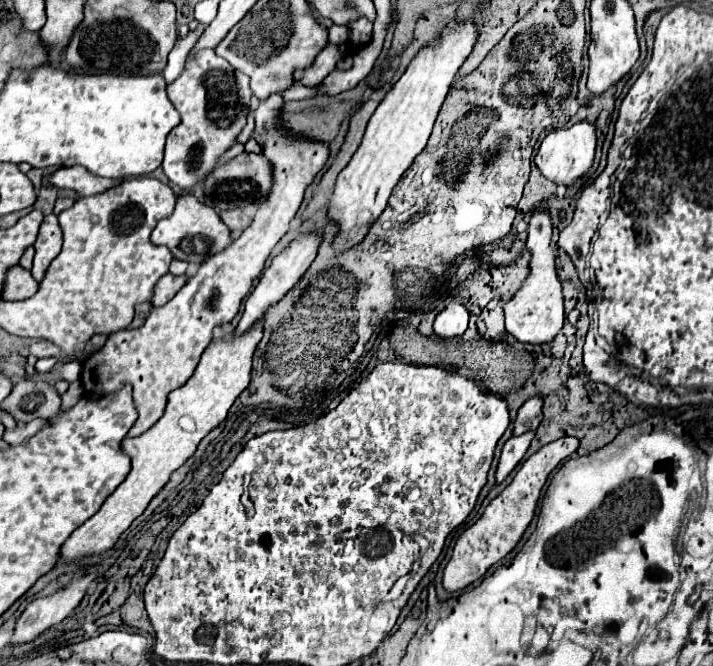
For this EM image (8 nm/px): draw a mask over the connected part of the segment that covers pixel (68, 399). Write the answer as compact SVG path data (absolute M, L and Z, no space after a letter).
M80 380L70 384L67 392L61 395L61 408L63 410L73 407L79 399L84 395L84 391L81 387L84 387Z

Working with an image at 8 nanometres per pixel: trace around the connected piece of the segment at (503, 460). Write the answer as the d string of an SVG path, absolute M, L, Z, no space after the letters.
M525 432L521 436L511 436L505 442L505 446L501 450L499 464L497 464L497 472L495 472L497 484L501 484L511 474L511 470L521 462L521 458L525 456L525 452L527 452L533 436L535 436L535 432Z

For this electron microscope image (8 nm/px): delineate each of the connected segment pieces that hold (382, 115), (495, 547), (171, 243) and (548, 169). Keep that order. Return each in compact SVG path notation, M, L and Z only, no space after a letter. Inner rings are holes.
M465 22L463 26L449 24L441 32L441 46L435 44L423 48L373 112L363 142L347 168L343 168L337 176L333 196L327 204L327 218L339 228L331 242L333 252L343 254L367 238L373 222L377 222L385 210L393 188L419 156L419 152L423 152L453 76L469 56L475 38L477 32L471 22Z
M565 436L565 438L559 438L559 440L543 446L541 450L537 450L533 456L529 456L525 460L521 470L515 474L513 482L497 498L493 498L489 502L489 506L485 508L483 516L457 538L451 560L447 562L445 572L443 572L443 588L445 590L457 592L457 590L467 588L475 580L479 580L495 562L505 558L515 548L515 544L521 540L529 522L535 516L537 502L541 498L541 490L543 490L549 474L559 466L559 462L569 458L577 448L579 448L579 440L573 436Z
M181 194L177 198L175 212L169 218L163 218L157 222L157 226L151 234L151 242L157 246L159 244L167 246L173 252L173 256L179 260L185 260L189 264L201 264L215 252L223 252L233 242L233 236L231 236L231 230L227 228L227 224L223 224L221 216L211 206L201 204L191 194Z
M579 122L573 124L571 128L559 128L549 132L541 142L541 148L535 156L535 164L547 180L555 182L557 186L569 188L589 172L589 168L593 166L593 158L595 158L595 126Z

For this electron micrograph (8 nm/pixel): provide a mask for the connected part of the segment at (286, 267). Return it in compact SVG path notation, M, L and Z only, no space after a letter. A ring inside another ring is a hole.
M305 234L305 236L299 236L297 240L293 240L279 256L273 258L271 266L263 270L261 274L261 280L259 284L253 288L253 292L245 298L245 306L243 306L243 316L233 332L233 336L243 336L249 328L253 328L253 324L257 324L259 320L265 318L267 310L277 304L297 282L299 278L305 274L305 270L309 268L309 264L313 262L313 258L317 256L317 244L319 244L319 236L317 234Z

